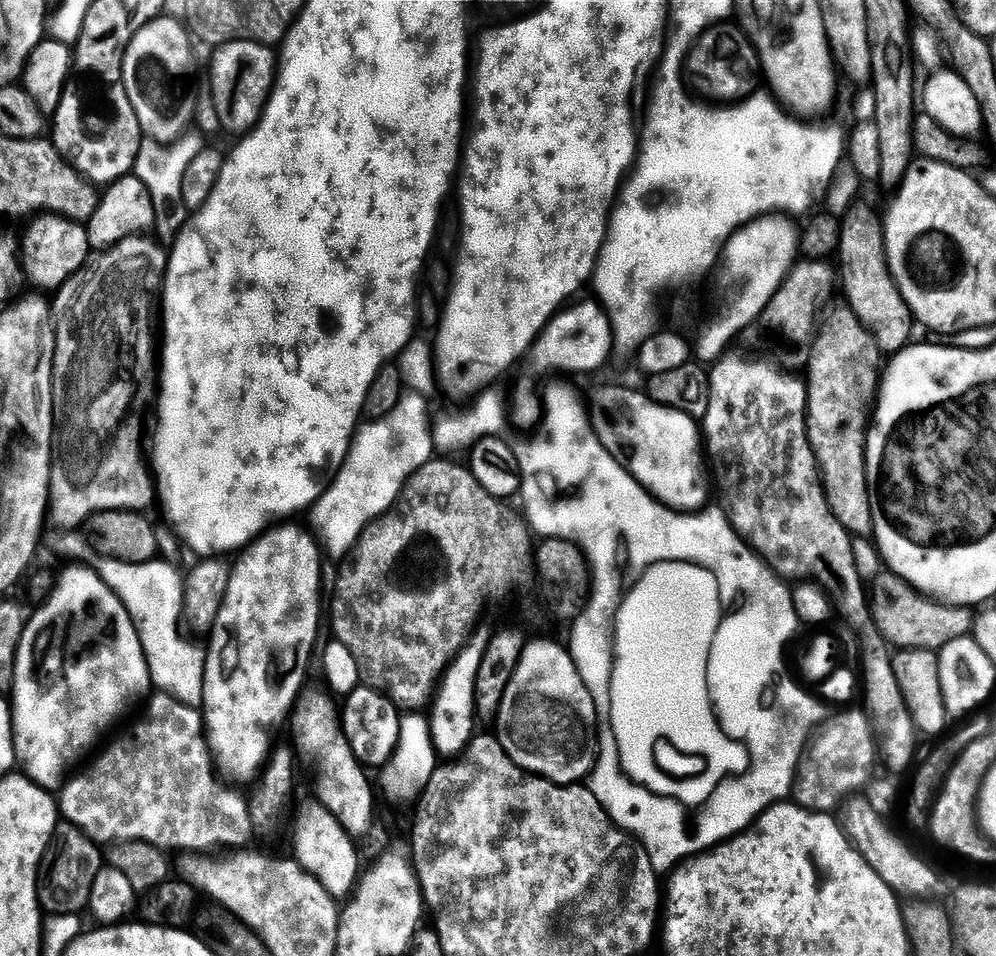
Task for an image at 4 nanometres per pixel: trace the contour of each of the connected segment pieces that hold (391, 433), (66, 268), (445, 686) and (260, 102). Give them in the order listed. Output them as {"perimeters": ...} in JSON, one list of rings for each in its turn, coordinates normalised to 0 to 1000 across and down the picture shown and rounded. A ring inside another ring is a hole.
{"perimeters":[[[[396,429],[382,438],[374,438],[369,445],[366,442],[358,451],[345,486],[311,532],[312,551],[324,576],[328,581],[330,577],[337,586],[344,587],[354,581],[361,561],[386,537],[398,530],[399,523],[406,518],[410,502],[420,493],[420,477],[408,479],[408,471],[404,477],[404,467],[398,462],[400,452],[394,437]]],[[[48,224],[41,225],[36,232],[37,234],[29,243],[27,240],[22,247],[22,271],[26,293],[31,300],[32,297],[36,300],[33,302],[41,306],[55,308],[71,289],[78,287],[78,282],[84,280],[93,267],[94,260],[90,257],[88,240],[83,233],[53,228]]],[[[471,665],[470,673],[465,675],[462,681],[459,682],[458,687],[454,689],[454,694],[446,701],[446,706],[432,736],[434,747],[432,746],[429,750],[431,766],[434,769],[435,779],[438,781],[439,792],[464,792],[466,786],[470,783],[470,777],[474,775],[475,769],[479,765],[478,710],[487,684],[486,669]]],[[[235,42],[222,46],[214,54],[216,55],[211,69],[211,105],[217,111],[224,137],[240,139],[239,141],[247,140],[260,129],[261,118],[272,99],[279,71],[278,58],[270,47],[253,45],[250,42]]]]}

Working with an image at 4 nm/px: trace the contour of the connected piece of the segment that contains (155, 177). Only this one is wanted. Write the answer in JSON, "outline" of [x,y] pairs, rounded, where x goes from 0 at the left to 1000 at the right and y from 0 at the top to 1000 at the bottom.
{"outline":[[[187,140],[177,151],[169,154],[161,152],[157,146],[142,145],[134,179],[151,201],[156,222],[155,243],[164,258],[171,259],[177,254],[181,242],[191,229],[191,222],[186,218],[184,211],[183,186],[186,185],[187,176],[191,174],[191,169],[194,169],[202,156],[202,143],[197,140]]]}

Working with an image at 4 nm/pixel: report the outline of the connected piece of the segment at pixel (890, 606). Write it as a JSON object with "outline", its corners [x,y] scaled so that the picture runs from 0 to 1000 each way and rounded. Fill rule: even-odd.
{"outline":[[[895,596],[882,603],[876,614],[876,652],[897,679],[921,678],[943,683],[944,679],[958,672],[958,667],[977,664],[978,641],[976,642],[975,635],[945,630],[922,618],[914,609],[910,609]]]}

